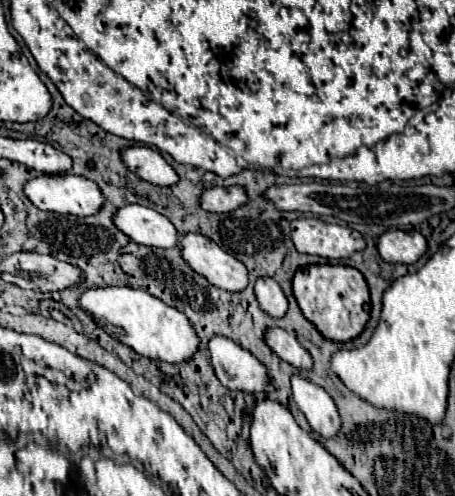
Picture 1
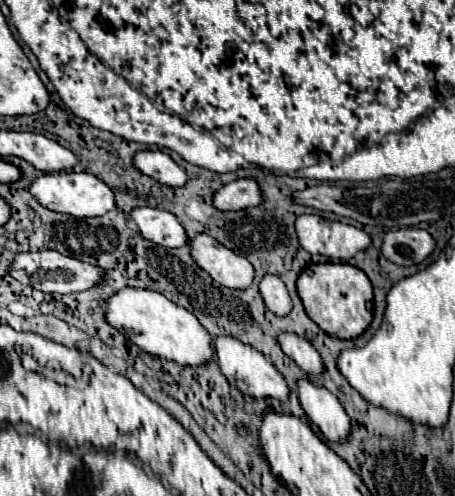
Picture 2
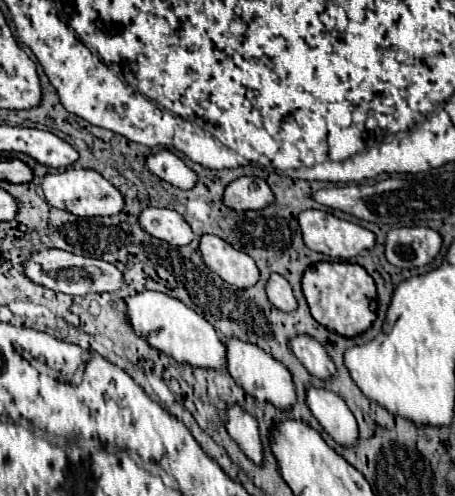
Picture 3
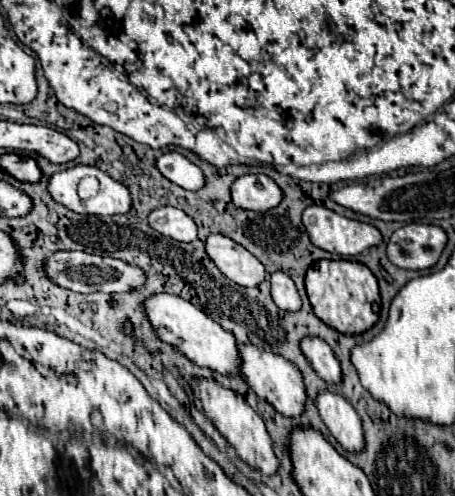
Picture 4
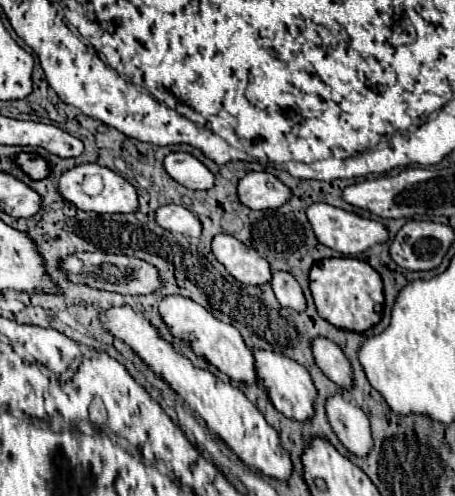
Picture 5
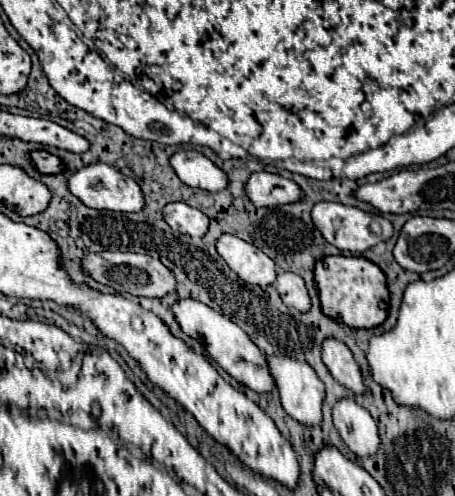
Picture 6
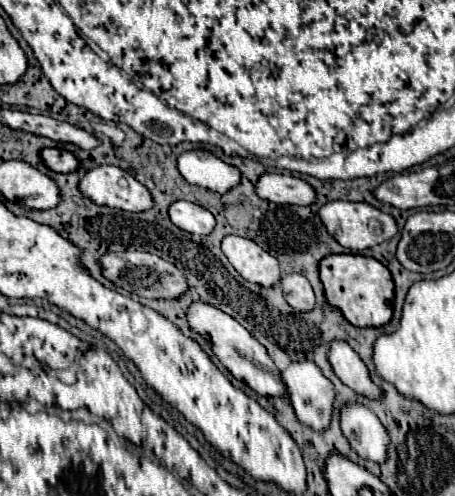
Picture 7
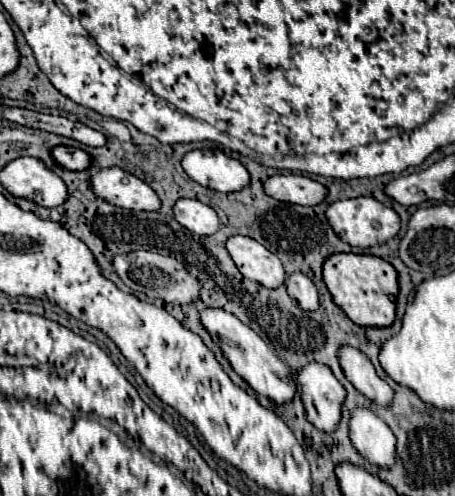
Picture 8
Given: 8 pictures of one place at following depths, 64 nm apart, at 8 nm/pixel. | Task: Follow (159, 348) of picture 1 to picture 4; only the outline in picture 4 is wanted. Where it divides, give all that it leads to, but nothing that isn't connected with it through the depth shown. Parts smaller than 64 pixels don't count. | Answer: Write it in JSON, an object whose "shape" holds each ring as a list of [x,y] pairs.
{"shape":[[[152,294],[142,302],[142,308],[144,308],[144,316],[150,322],[156,336],[162,342],[172,344],[192,364],[206,366],[220,374],[238,372],[240,360],[238,360],[236,338],[230,332],[226,332],[220,324],[210,320],[202,310],[192,306],[188,300],[182,300],[180,296],[172,296],[172,294]]]}

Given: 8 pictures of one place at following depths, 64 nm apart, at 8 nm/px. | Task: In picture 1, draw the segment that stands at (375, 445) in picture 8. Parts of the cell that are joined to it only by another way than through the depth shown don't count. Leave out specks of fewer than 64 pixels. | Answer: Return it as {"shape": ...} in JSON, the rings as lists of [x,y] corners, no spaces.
{"shape":[[[294,374],[290,378],[296,408],[306,416],[310,428],[324,438],[332,438],[340,428],[340,416],[328,392],[310,380]]]}

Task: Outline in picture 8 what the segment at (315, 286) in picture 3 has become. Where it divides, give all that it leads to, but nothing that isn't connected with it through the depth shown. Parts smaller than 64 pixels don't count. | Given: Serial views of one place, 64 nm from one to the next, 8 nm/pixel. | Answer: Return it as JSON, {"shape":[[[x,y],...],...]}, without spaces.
{"shape":[[[332,254],[322,268],[324,282],[336,306],[358,326],[390,326],[396,312],[398,278],[396,270],[382,258],[370,254]]]}

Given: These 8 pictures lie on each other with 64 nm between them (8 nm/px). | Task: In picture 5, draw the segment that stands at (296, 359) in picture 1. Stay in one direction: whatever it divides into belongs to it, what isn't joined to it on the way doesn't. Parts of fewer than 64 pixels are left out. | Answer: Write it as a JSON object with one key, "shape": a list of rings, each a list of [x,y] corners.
{"shape":[[[328,338],[312,340],[312,354],[316,366],[324,372],[326,378],[330,378],[334,384],[342,388],[348,388],[352,384],[352,368],[344,352],[334,342],[330,342]]]}

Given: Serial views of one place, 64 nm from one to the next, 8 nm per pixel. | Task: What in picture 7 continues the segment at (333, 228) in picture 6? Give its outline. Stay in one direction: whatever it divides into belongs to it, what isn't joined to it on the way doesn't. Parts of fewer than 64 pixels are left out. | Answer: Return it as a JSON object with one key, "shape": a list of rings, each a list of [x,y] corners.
{"shape":[[[326,202],[324,206],[320,206],[320,220],[324,224],[324,228],[328,228],[328,234],[344,248],[352,250],[352,252],[362,252],[368,250],[380,242],[390,240],[398,228],[392,216],[376,210],[370,204],[360,204],[360,202]]]}

